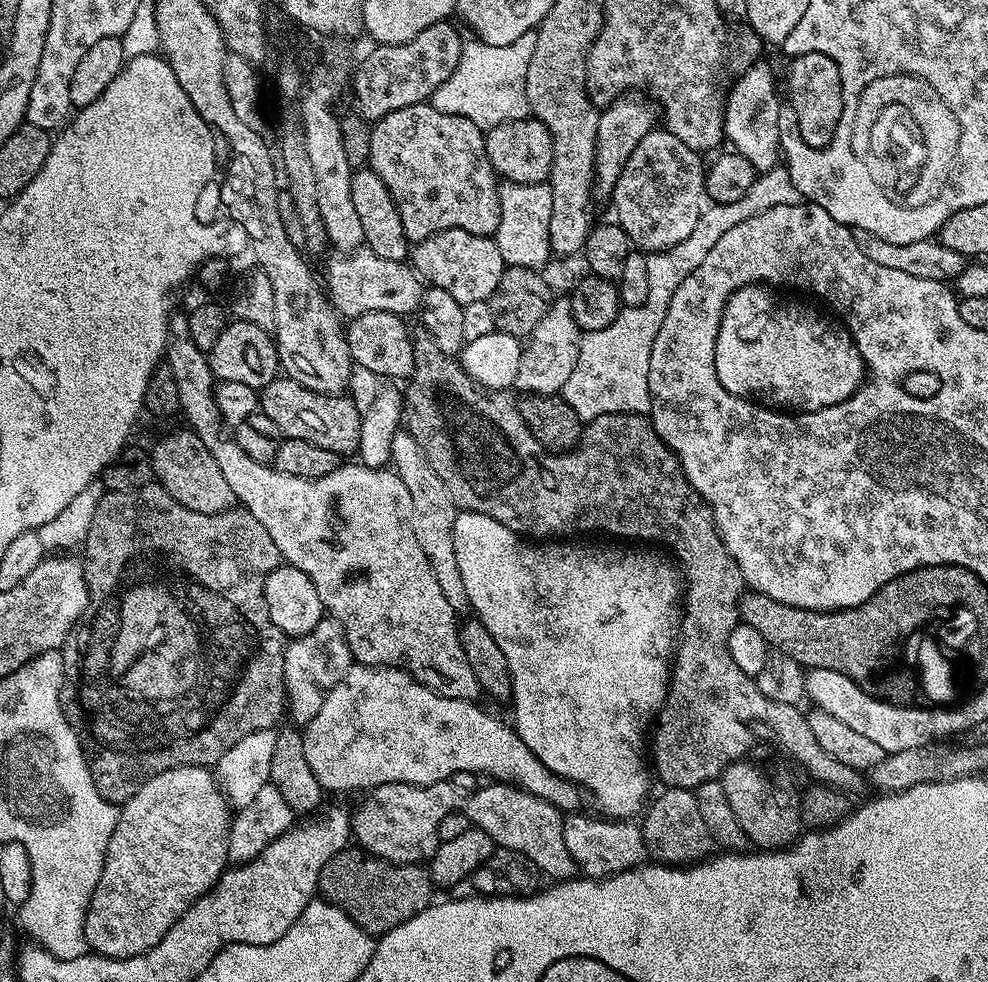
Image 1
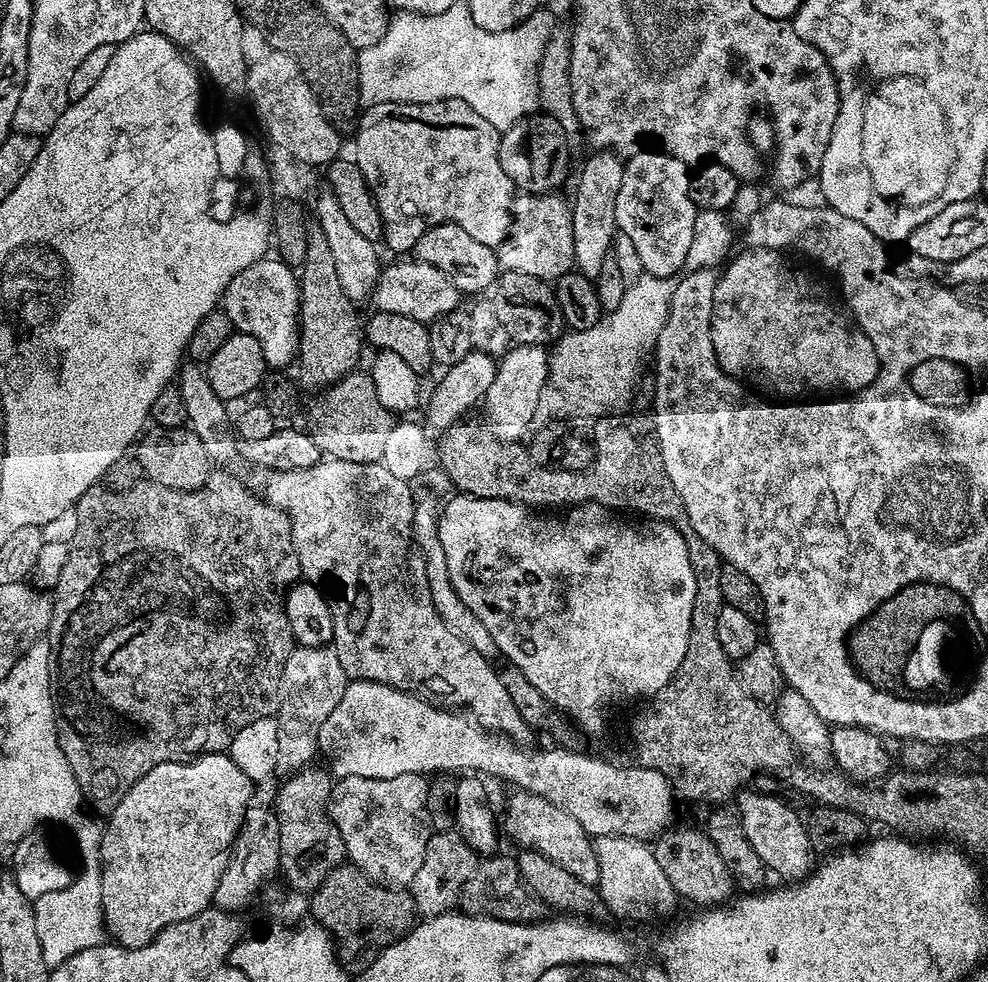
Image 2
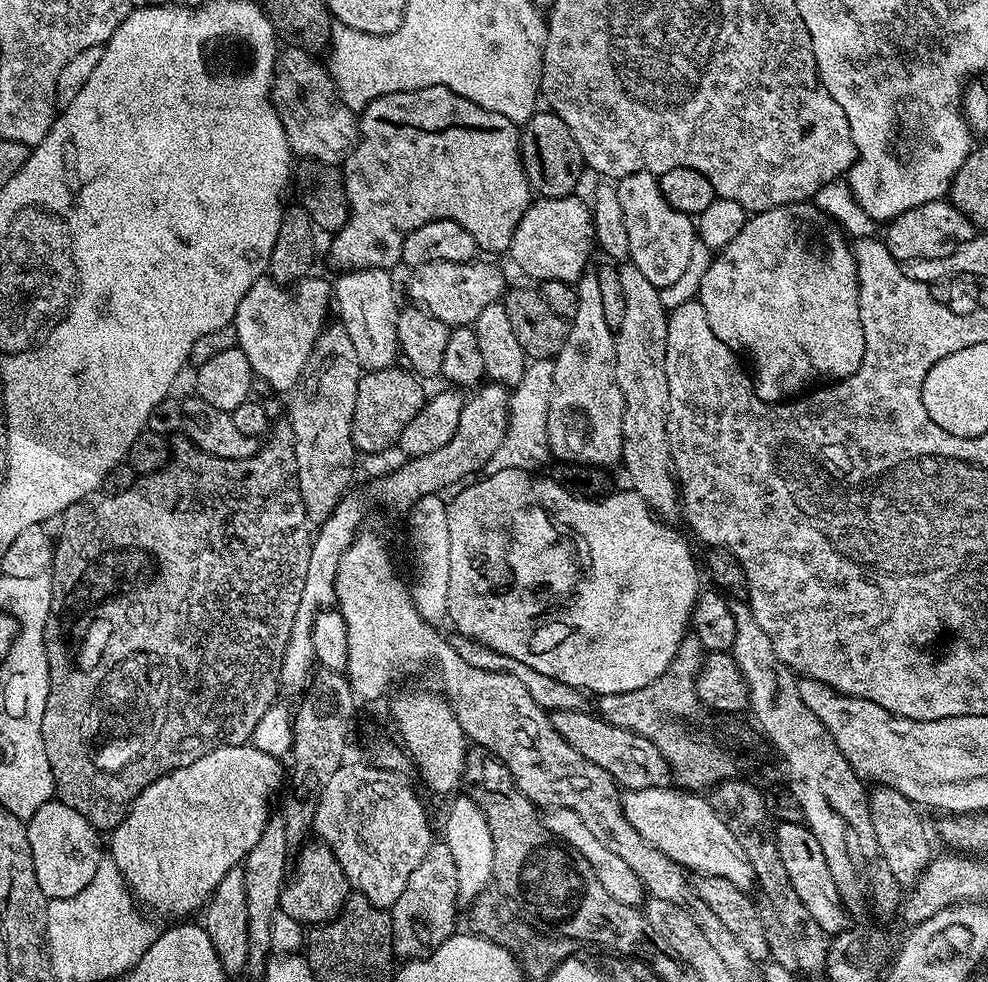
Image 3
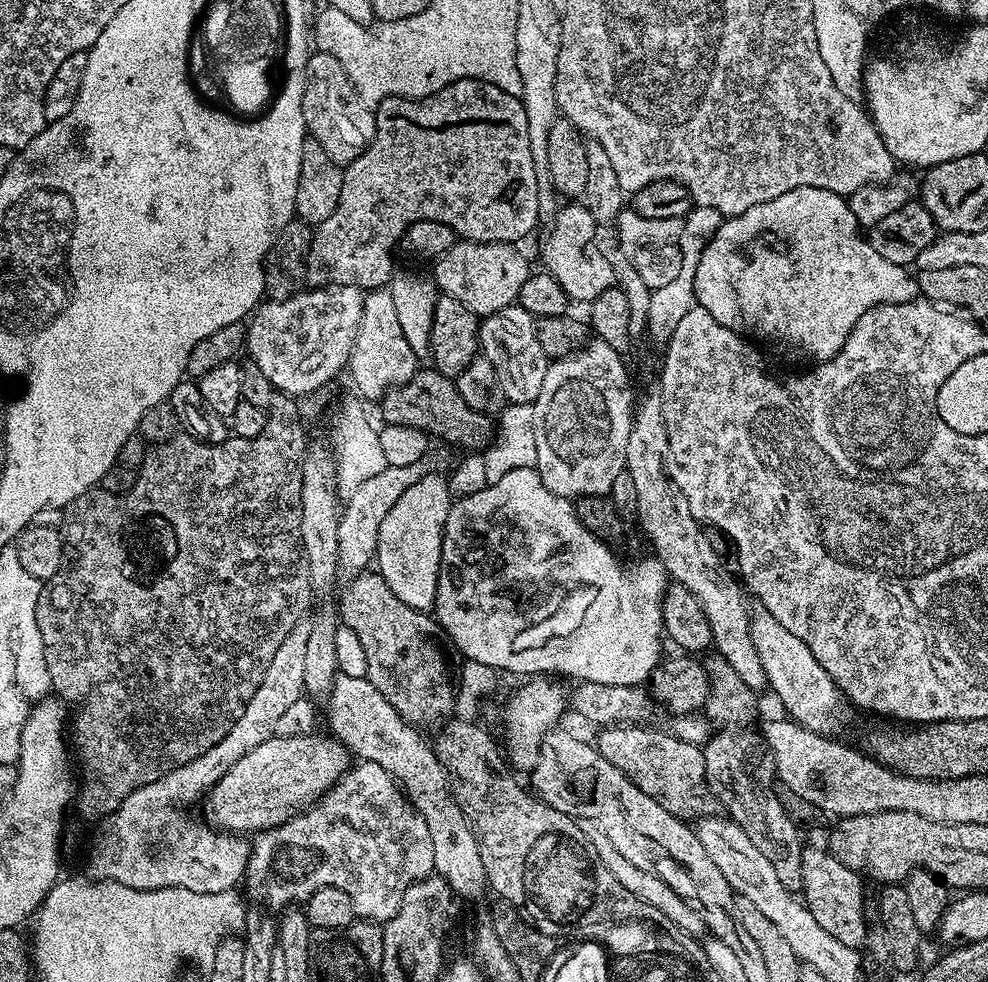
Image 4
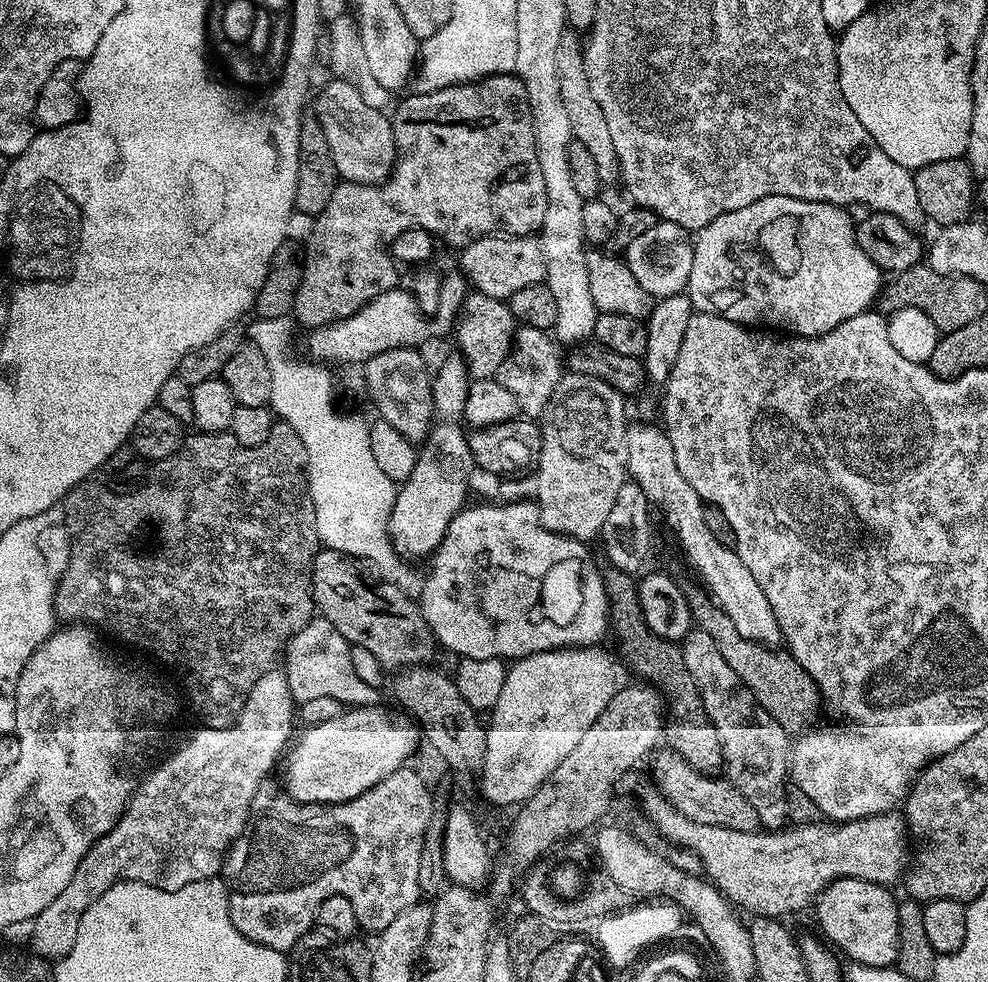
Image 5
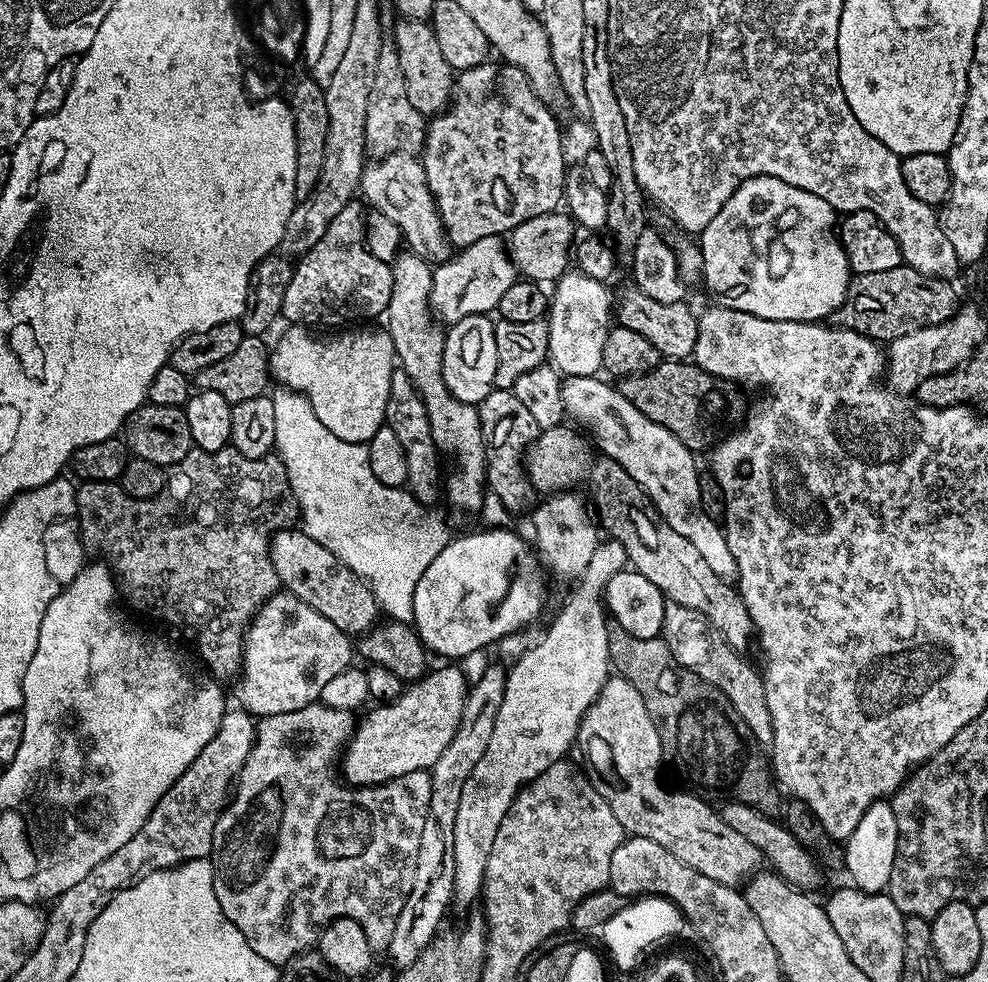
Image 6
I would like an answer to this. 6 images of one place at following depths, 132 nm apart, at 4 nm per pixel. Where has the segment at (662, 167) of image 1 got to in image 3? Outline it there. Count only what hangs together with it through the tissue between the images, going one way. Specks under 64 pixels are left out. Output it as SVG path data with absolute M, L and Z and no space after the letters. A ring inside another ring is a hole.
M639 172L624 176L616 184L618 202L622 202L622 218L630 238L630 263L638 266L642 274L655 288L661 289L678 282L686 266L690 266L690 254L697 239L697 225L693 217L674 210L662 198L660 181L651 172Z

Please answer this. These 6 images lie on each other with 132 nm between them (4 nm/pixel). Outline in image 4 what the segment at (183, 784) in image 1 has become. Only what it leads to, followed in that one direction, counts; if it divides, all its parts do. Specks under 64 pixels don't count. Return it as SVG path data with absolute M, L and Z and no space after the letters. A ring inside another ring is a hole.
M328 734L316 735L275 735L262 742L262 746L254 746L254 750L240 758L208 794L206 805L210 808L212 822L225 831L255 834L308 811L350 767L347 745Z

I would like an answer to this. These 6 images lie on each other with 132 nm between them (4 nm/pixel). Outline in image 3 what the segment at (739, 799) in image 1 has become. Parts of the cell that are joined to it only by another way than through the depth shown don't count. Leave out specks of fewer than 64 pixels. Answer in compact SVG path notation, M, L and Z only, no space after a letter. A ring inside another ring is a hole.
M777 823L775 827L777 852L781 855L782 866L786 868L787 877L794 886L795 893L802 900L802 906L810 910L811 917L828 934L845 931L846 909L840 900L838 886L834 886L834 874L830 874L826 854L822 854L822 846L818 846L818 838L814 838L814 834L804 824Z

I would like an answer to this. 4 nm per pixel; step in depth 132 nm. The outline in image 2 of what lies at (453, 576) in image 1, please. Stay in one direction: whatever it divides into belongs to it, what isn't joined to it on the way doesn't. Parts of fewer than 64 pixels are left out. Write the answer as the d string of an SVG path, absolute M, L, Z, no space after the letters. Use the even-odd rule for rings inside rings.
M424 494L420 496L414 506L414 522L412 523L412 543L420 549L420 553L424 555L426 562L426 582L430 586L430 598L434 602L434 610L438 610L438 618L442 618L442 622L446 622L446 626L454 633L458 634L458 638L462 638L462 642L466 642L466 646L470 646L474 650L478 650L478 654L489 658L500 656L498 646L494 642L490 630L486 630L483 622L478 622L478 614L474 614L474 610L470 610L470 606L466 606L466 602L462 602L462 598L458 598L458 594L454 590L454 586L450 582L450 570L446 570L446 550L442 546L442 538L438 534L438 526L440 525L440 512L436 508L437 497L432 494Z

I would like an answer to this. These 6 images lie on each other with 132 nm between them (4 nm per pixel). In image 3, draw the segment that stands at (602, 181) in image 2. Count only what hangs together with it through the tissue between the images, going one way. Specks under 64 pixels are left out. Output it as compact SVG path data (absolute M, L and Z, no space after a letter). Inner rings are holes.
M585 272L574 287L578 294L578 314L574 314L569 323L568 337L552 366L552 397L546 422L548 450L557 461L565 464L590 464L608 470L611 464L619 465L622 460L624 395L616 377L616 338L602 310L602 289L598 287L596 272Z

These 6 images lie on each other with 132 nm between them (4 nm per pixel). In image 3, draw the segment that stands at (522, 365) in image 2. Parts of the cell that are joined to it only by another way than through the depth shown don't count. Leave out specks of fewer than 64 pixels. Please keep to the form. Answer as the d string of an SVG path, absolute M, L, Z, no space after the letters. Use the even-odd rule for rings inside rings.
M495 382L485 383L475 389L464 401L464 408L458 418L458 430L454 430L454 438L450 438L446 446L438 446L438 450L430 454L405 459L401 468L393 468L383 473L377 479L380 480L376 484L377 498L386 507L397 508L404 514L423 496L443 493L444 488L475 477L479 468L487 469L494 450L498 450L508 429L509 395L509 389L505 385Z

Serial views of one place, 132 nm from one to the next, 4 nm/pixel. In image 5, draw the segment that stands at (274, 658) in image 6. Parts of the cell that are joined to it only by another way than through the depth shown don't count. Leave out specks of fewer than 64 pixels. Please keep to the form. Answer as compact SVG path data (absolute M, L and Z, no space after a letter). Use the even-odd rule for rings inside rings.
M314 618L302 630L295 632L286 645L286 675L293 701L302 705L310 702L310 698L334 698L341 706L353 708L379 705L381 689L366 686L366 682L362 682L358 674L354 674L354 662L350 662L352 650L353 645L323 618Z

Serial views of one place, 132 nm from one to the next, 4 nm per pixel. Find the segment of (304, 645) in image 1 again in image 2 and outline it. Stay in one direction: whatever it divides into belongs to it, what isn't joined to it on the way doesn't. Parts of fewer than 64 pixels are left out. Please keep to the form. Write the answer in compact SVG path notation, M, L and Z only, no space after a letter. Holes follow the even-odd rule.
M293 647L290 658L286 658L286 666L282 670L280 708L274 717L278 722L277 773L294 773L300 768L309 767L315 761L312 759L317 759L322 722L330 718L330 713L334 706L338 706L349 683L348 676L342 670L342 662L338 662L335 647Z

